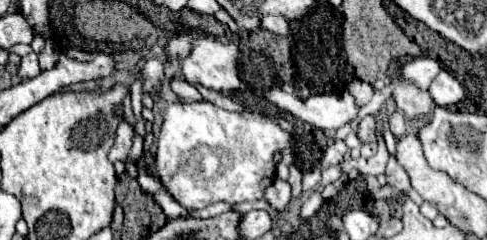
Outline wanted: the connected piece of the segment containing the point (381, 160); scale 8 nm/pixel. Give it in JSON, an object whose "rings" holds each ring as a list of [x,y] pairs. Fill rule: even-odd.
{"rings":[[[381,133],[377,134],[378,151],[369,157],[369,159],[363,159],[359,157],[357,159],[350,159],[348,161],[343,160],[341,162],[342,171],[346,172],[346,168],[356,168],[360,174],[366,178],[369,175],[379,176],[385,173],[385,169],[388,163],[389,154]]]}

